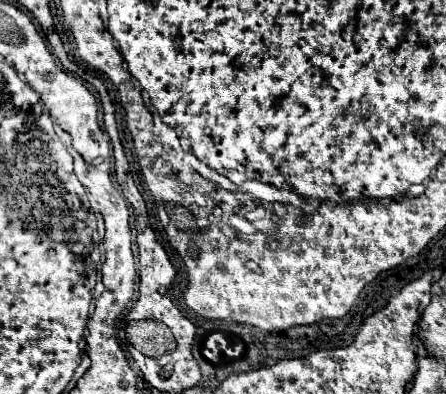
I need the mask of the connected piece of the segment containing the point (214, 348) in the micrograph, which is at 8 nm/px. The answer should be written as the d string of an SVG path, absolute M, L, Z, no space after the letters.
M210 333L203 344L202 354L210 363L217 363L217 365L222 363L224 355L227 359L237 359L244 354L245 348L240 339L236 339L236 342L237 348L233 346L225 334Z

